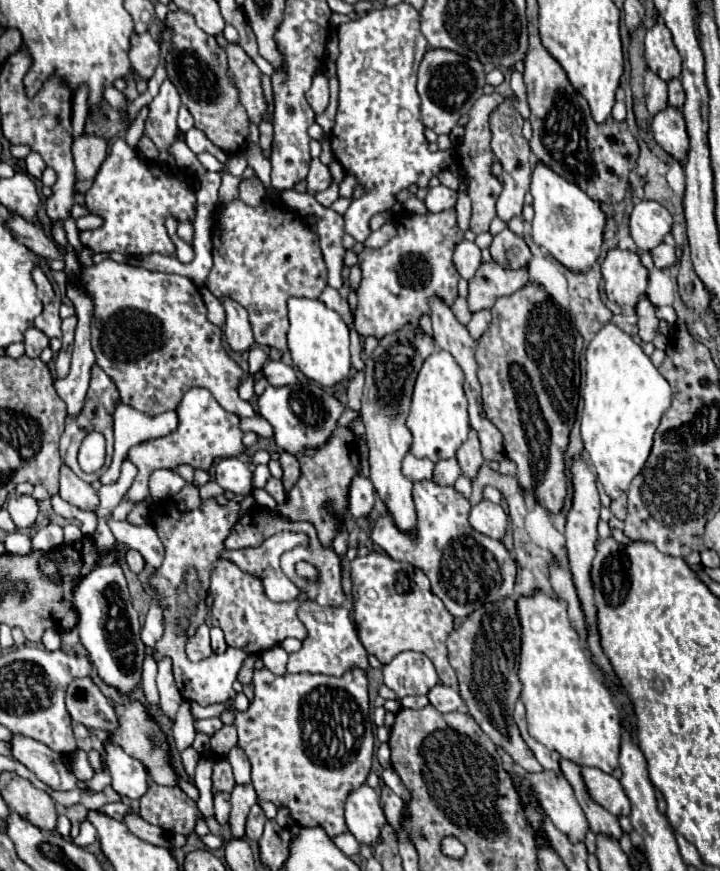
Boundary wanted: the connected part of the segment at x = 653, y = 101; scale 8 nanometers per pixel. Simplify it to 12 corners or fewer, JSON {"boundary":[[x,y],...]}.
{"boundary":[[646,72],[646,104],[654,116],[668,106],[666,82]]}

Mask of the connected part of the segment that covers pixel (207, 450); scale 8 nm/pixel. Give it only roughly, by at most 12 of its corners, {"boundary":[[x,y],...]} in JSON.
{"boundary":[[206,388],[176,406],[178,428],[130,448],[138,468],[126,498],[148,476],[180,464],[210,470],[244,452],[240,418]]}

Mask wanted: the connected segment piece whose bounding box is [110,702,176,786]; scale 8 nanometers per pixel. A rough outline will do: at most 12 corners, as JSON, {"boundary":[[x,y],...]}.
{"boundary":[[140,702],[116,708],[110,740],[148,766],[156,784],[176,786],[166,738]]}

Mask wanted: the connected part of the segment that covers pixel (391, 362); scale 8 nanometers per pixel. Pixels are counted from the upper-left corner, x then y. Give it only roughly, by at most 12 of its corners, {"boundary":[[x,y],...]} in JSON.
{"boundary":[[406,326],[366,360],[370,482],[394,526],[418,534],[402,460],[412,388],[434,340]]}

